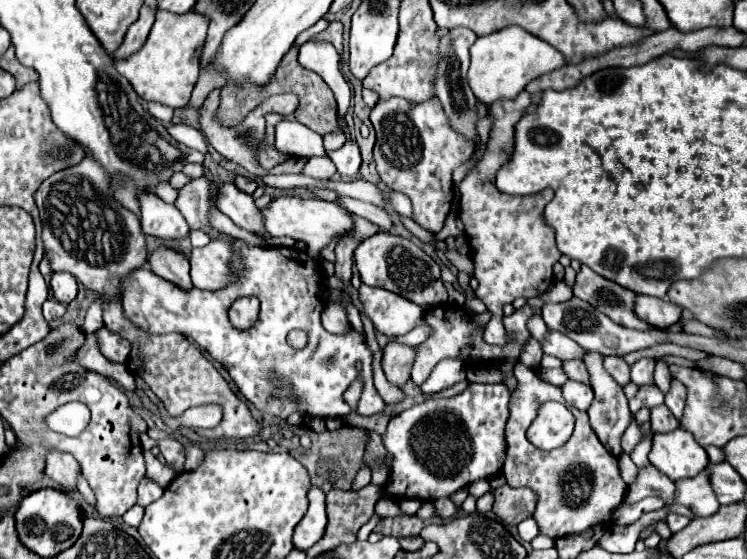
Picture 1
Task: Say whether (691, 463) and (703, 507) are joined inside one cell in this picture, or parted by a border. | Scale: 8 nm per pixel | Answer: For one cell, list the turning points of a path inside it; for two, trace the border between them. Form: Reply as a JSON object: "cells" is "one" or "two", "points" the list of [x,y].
{"cells":"two","points":[[676,482],[679,482],[680,479],[695,477],[696,475],[699,475],[702,471],[707,470]]}

